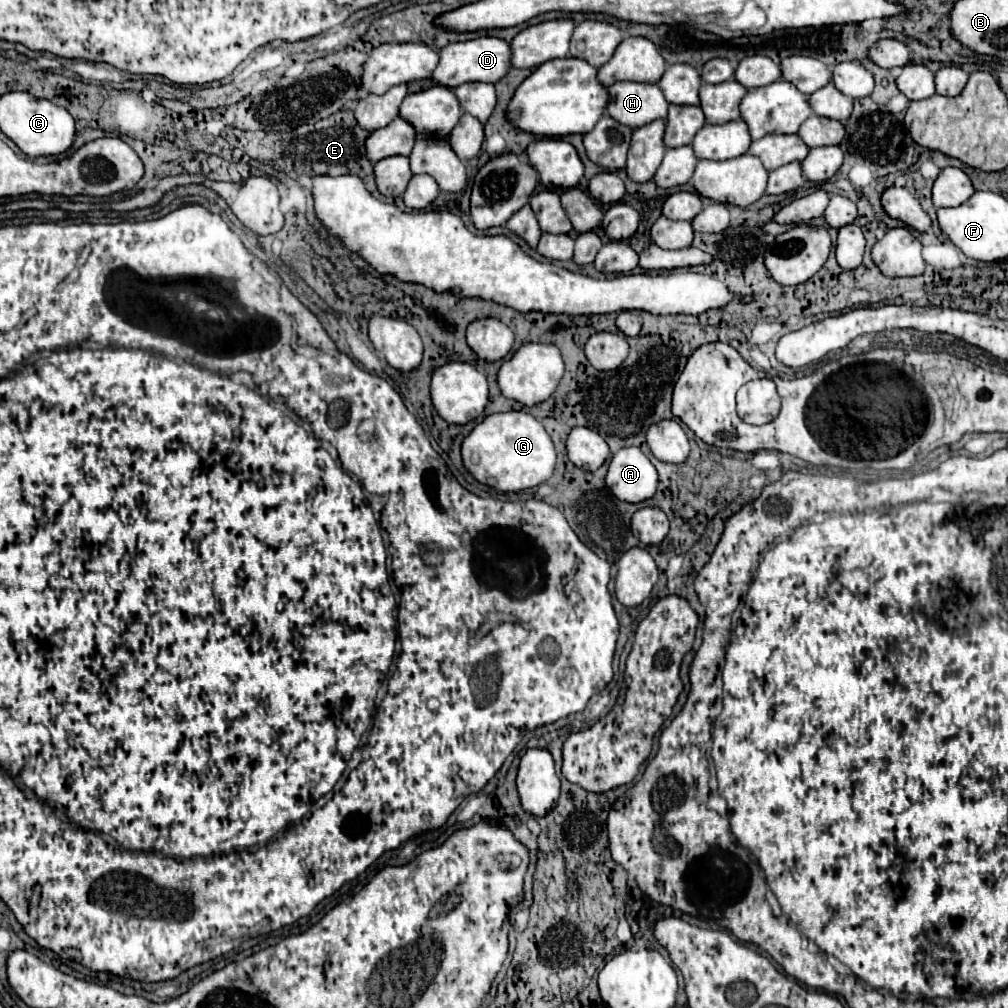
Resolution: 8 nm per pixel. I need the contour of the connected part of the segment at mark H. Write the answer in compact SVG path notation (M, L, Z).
M614 83L608 87L608 115L632 129L668 117L668 101L656 83Z

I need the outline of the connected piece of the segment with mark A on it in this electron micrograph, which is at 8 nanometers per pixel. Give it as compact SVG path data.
M624 447L612 455L606 485L620 501L640 503L656 493L658 473L638 447Z

